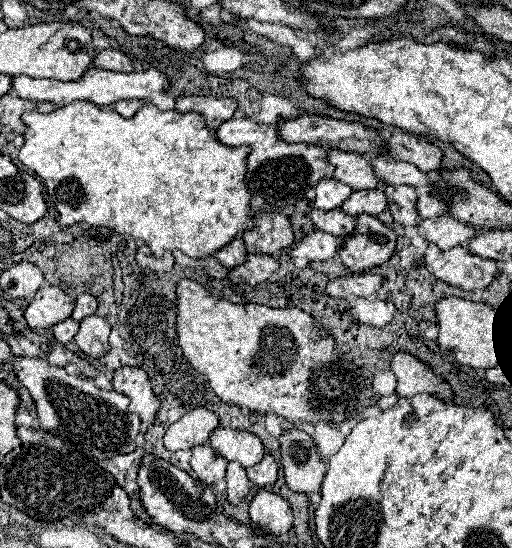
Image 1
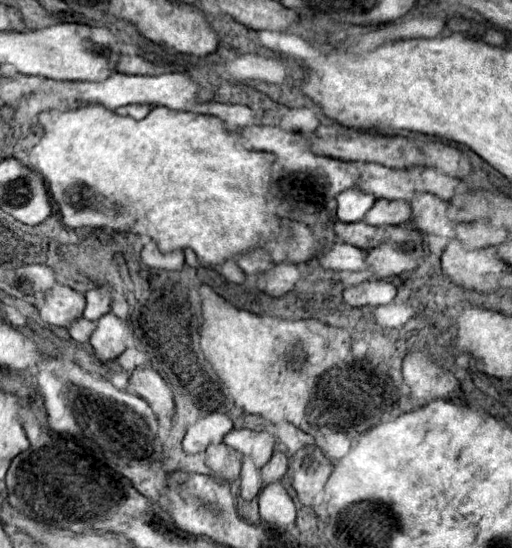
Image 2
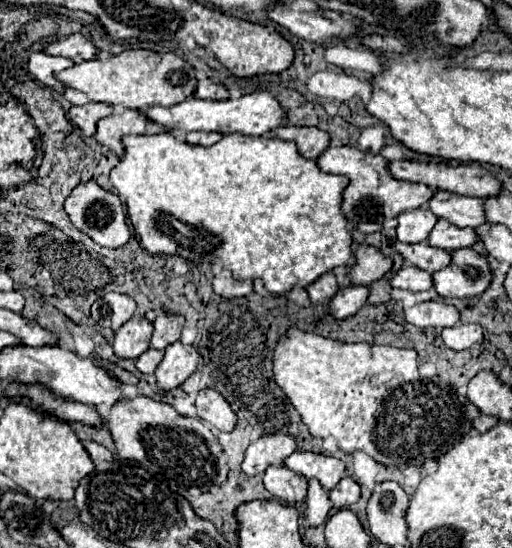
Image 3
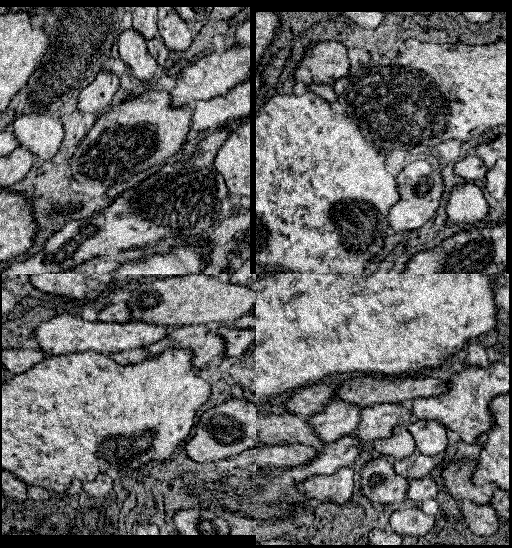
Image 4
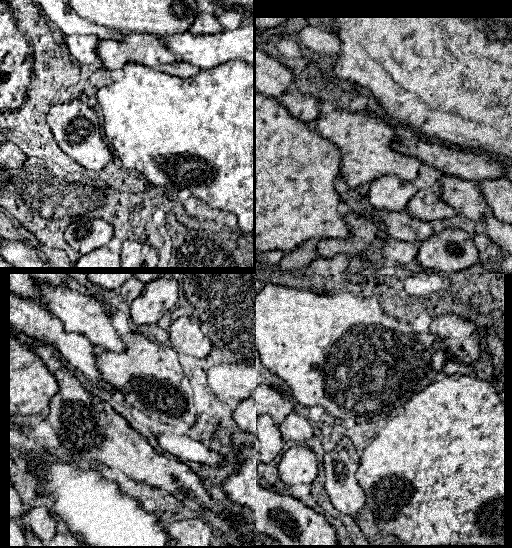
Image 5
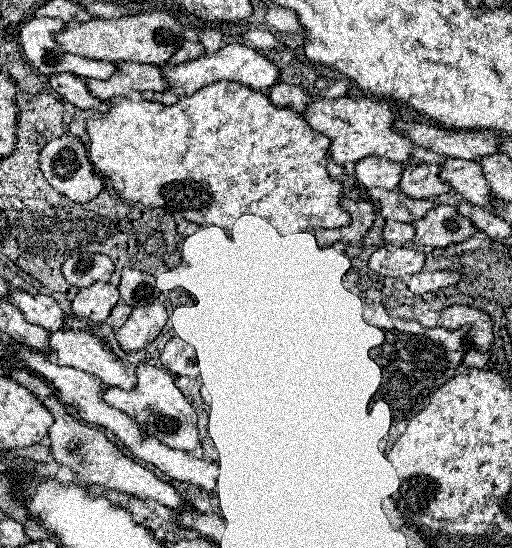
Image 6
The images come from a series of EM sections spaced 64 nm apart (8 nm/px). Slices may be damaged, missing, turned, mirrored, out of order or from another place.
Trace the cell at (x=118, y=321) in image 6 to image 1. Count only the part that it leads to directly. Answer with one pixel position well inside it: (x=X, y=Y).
(x=65, y=332)

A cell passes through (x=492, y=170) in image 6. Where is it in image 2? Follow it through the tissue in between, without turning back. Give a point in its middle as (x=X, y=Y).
(x=428, y=179)

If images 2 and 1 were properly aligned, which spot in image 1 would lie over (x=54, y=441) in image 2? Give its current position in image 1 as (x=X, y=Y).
(x=44, y=438)

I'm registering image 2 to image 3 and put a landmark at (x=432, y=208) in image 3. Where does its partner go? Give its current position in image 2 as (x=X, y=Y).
(x=371, y=186)

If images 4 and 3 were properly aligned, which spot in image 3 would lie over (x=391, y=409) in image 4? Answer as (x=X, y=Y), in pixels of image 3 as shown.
(x=460, y=200)

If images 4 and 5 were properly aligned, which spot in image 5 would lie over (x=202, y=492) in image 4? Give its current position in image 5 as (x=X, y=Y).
(x=83, y=199)

